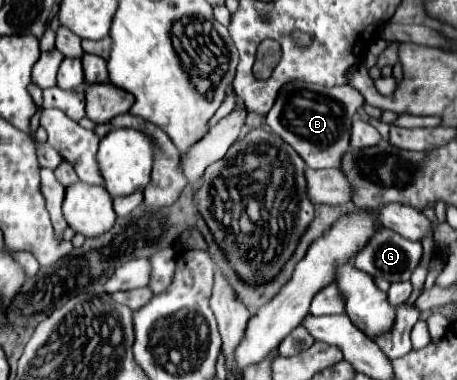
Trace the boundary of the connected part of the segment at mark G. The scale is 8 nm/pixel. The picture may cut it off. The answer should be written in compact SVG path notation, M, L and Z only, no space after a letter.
M380 229L370 243L354 257L354 265L372 277L406 281L422 259L422 245L404 239L392 229Z

